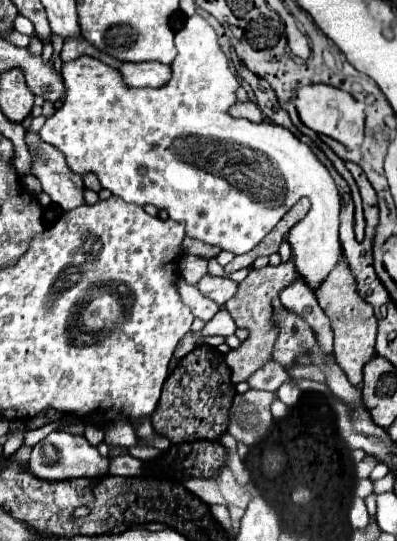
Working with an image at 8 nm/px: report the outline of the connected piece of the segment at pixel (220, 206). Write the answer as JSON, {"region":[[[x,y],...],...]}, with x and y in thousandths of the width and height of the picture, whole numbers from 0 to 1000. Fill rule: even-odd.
{"region":[[[476,31],[466,50],[441,65],[441,83],[448,100],[436,116],[436,142],[395,165],[325,161],[295,128],[224,102],[159,116],[154,142],[169,176],[159,194],[98,242],[103,257],[139,268],[189,320],[239,320],[264,349],[325,375],[355,383],[390,379],[401,390],[416,386],[436,409],[466,409],[481,442],[582,464],[587,471],[632,464],[748,368],[778,364],[783,390],[733,421],[723,445],[748,501],[768,512],[773,527],[793,534],[859,475],[859,368],[829,316],[788,279],[718,235],[627,227],[577,213],[577,201],[597,187],[592,172],[602,153],[577,128],[577,109],[547,79],[542,54],[511,31]]]}

